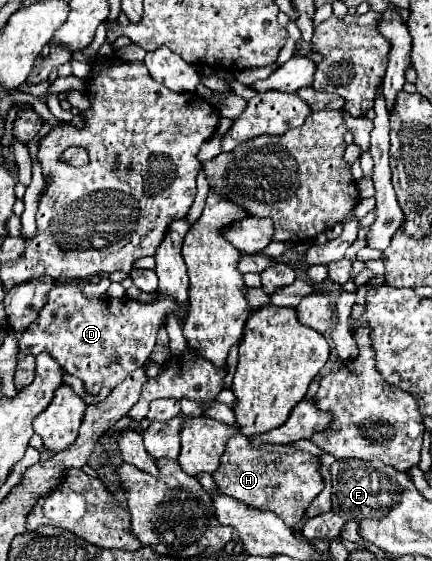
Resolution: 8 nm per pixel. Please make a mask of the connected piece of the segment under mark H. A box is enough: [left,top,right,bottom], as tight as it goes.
[214,434,324,528]

